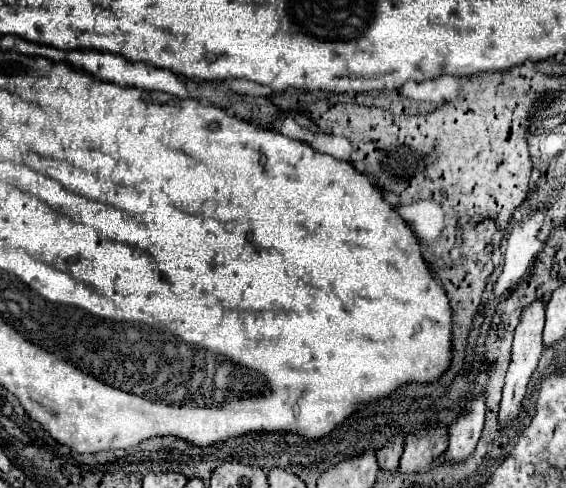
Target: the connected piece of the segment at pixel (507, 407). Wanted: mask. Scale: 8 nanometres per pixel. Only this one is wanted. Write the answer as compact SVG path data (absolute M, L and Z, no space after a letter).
M536 301L530 307L524 309L520 325L516 327L516 335L514 335L514 345L512 345L512 361L506 373L506 385L502 389L502 401L500 401L500 411L498 411L498 423L500 427L508 425L510 421L514 421L522 409L522 401L528 389L528 381L532 377L532 373L536 371L536 365L540 361L542 355L542 329L544 329L544 303Z

